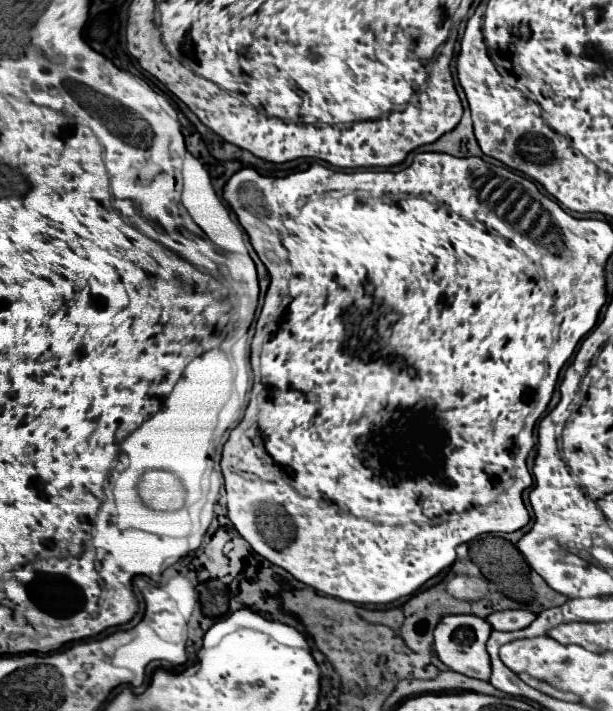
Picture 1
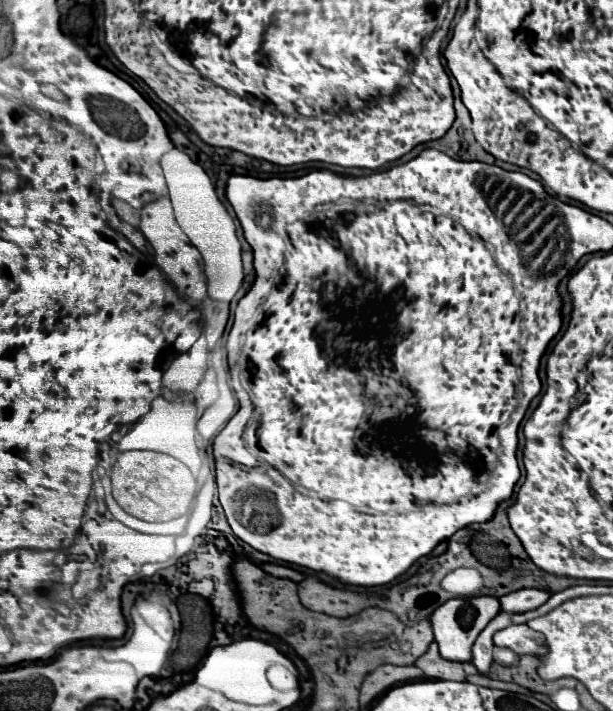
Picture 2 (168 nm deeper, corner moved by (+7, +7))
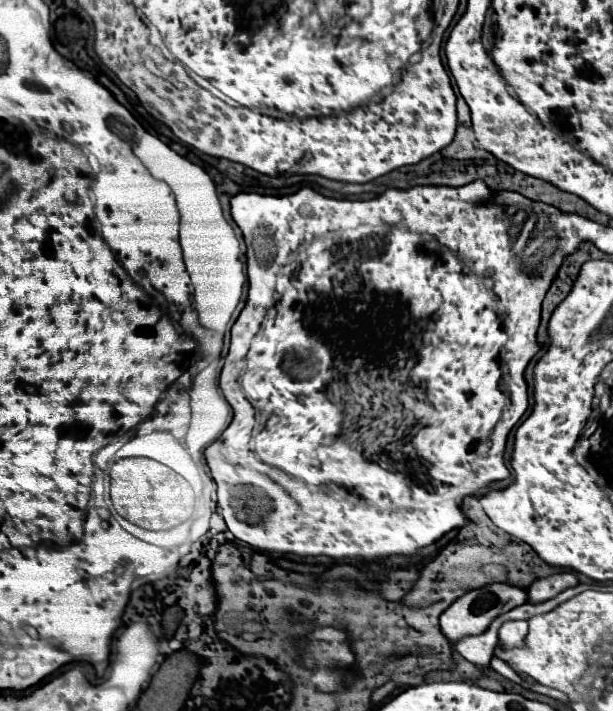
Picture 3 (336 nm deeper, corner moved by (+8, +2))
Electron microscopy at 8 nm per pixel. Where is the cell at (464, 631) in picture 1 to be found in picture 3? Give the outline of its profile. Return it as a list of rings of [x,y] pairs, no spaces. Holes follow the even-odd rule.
[[[490,584],[490,586],[478,588],[478,590],[470,590],[464,596],[460,596],[450,608],[446,608],[442,612],[440,630],[452,644],[460,642],[466,636],[482,634],[492,624],[492,618],[498,618],[500,614],[506,614],[508,610],[524,604],[526,602],[524,594],[526,594],[526,590],[516,588],[516,586],[508,586],[508,584]]]

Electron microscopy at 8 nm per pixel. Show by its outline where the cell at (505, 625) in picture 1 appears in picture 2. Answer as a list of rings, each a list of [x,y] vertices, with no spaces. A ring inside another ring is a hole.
[[[519,589],[501,597],[501,609],[507,613],[523,613],[537,609],[551,597],[545,589]]]

